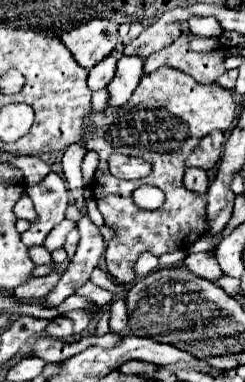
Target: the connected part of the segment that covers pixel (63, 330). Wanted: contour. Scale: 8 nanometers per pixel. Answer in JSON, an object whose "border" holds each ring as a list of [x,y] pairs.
{"border":[[[56,317],[48,327],[46,327],[46,335],[50,335],[50,337],[56,337],[56,339],[66,339],[66,337],[72,337],[72,333],[74,333],[74,323],[72,323],[72,319],[68,319],[68,317]]]}

